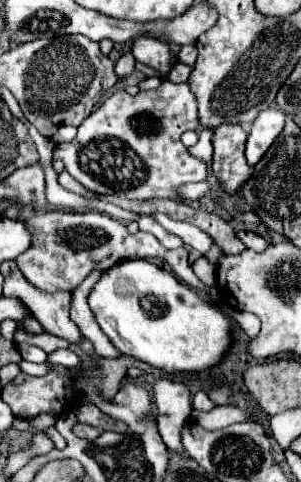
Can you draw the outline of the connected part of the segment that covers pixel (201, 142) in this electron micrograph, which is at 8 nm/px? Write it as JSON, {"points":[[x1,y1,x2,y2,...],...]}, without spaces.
{"points":[[200,129,198,133,200,133,200,139,198,139,196,145,188,147,188,153,192,157,204,161,204,163,210,163,212,161,212,143,210,143,210,139,212,139,214,131,212,129]]}

